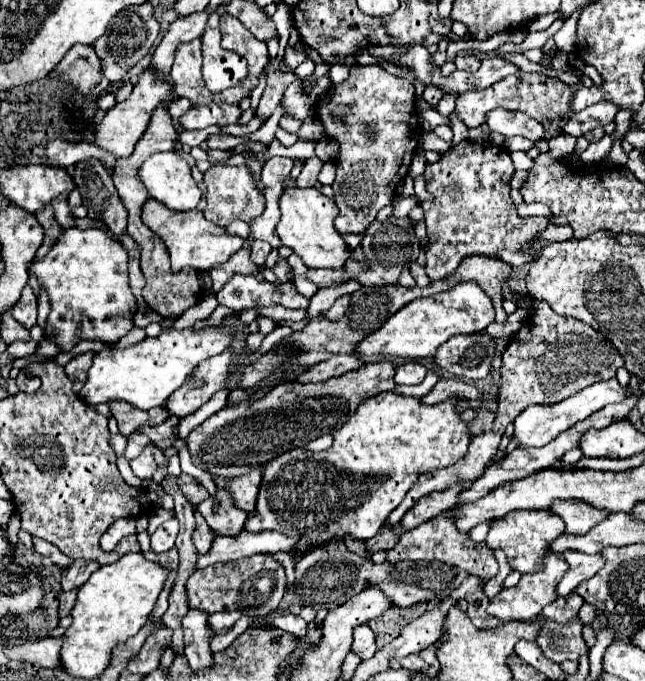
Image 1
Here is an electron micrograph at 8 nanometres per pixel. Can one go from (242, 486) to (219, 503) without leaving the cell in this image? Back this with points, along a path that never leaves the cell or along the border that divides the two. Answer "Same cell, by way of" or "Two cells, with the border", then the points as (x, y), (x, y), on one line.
Two cells, with the border (218, 488), (222, 487), (230, 490), (232, 496), (234, 497), (235, 505), (239, 506), (239, 509), (244, 509), (245, 511), (247, 511), (248, 514)

